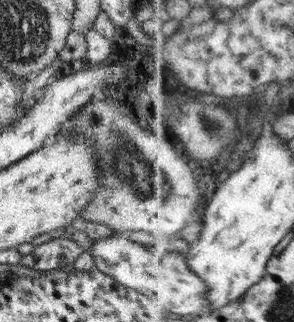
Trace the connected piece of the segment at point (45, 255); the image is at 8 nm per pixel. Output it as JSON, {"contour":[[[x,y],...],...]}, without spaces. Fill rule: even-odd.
{"contour":[[[54,238],[33,248],[30,253],[21,254],[20,264],[37,271],[57,270],[73,263],[82,250],[68,238]]]}

